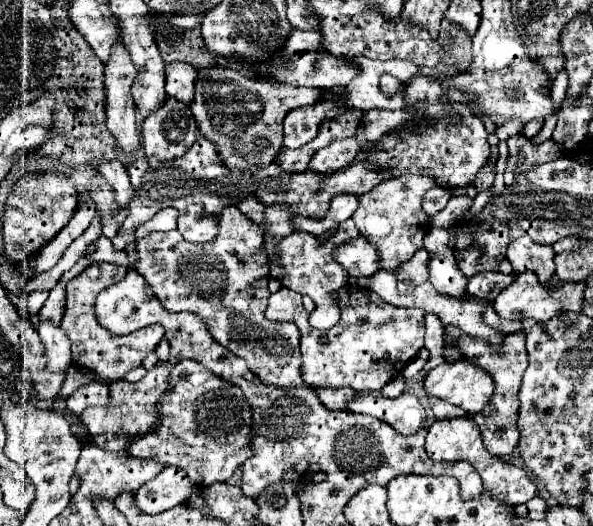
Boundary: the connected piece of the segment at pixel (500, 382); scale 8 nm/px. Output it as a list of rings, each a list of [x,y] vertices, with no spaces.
[[[449,325],[445,329],[445,335],[449,339],[453,339],[457,343],[457,347],[461,349],[461,353],[477,367],[481,367],[483,371],[487,371],[495,383],[495,391],[493,391],[493,397],[491,401],[487,403],[487,407],[483,411],[479,411],[477,415],[473,415],[473,421],[475,425],[479,427],[481,431],[481,439],[483,439],[483,445],[485,449],[491,453],[491,455],[497,455],[497,457],[507,457],[513,453],[513,449],[517,447],[519,443],[519,431],[517,431],[517,411],[519,411],[519,399],[517,399],[517,393],[521,389],[521,377],[523,377],[523,371],[527,367],[527,351],[525,351],[525,333],[523,331],[517,331],[517,333],[509,333],[505,335],[505,345],[499,349],[499,351],[493,351],[487,347],[485,341],[481,339],[473,339],[469,337],[465,331]]]

